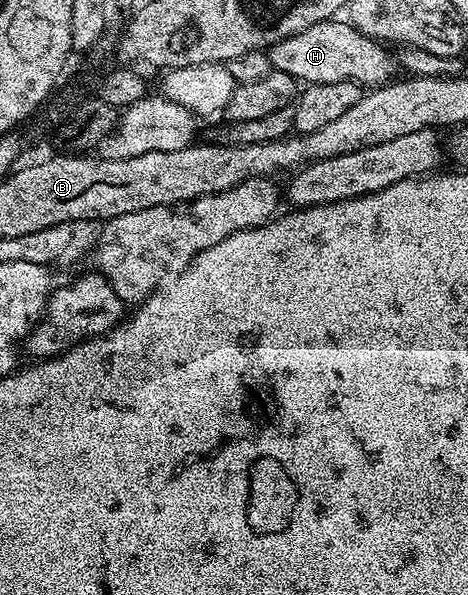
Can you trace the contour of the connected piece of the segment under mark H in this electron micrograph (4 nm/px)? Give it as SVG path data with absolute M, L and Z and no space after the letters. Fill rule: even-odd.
M330 19L320 21L303 31L299 31L290 37L279 39L269 49L269 64L279 73L291 75L298 82L311 85L322 85L323 83L337 83L339 81L353 81L362 87L376 87L394 80L395 57L384 49L378 38L362 31L358 26L350 25L345 19Z

